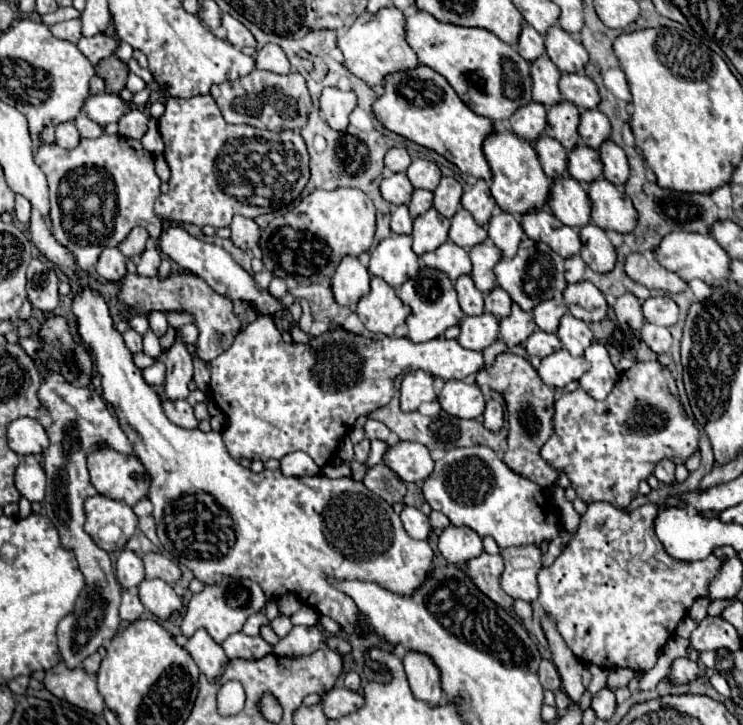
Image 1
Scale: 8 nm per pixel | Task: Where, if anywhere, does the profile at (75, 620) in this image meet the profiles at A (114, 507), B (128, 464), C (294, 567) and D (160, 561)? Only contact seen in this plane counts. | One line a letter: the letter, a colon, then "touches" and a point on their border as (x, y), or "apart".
A: touches (89, 534)
B: touches (94, 449)
C: touches (126, 433)
D: apart

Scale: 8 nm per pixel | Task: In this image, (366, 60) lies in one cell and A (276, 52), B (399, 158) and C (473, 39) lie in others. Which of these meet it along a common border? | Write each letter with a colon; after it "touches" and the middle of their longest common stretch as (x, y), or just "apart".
A: apart
B: apart
C: touches (408, 43)

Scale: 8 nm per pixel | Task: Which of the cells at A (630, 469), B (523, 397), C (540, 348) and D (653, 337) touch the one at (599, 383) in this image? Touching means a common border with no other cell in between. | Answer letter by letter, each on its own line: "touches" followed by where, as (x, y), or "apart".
A: touches (598, 399)
B: apart
C: apart
D: apart

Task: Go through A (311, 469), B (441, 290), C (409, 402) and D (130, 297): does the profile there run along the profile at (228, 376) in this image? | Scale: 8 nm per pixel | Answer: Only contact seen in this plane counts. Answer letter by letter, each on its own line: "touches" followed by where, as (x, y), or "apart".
A: touches (305, 453)
B: touches (422, 341)
C: touches (414, 371)
D: touches (226, 349)

